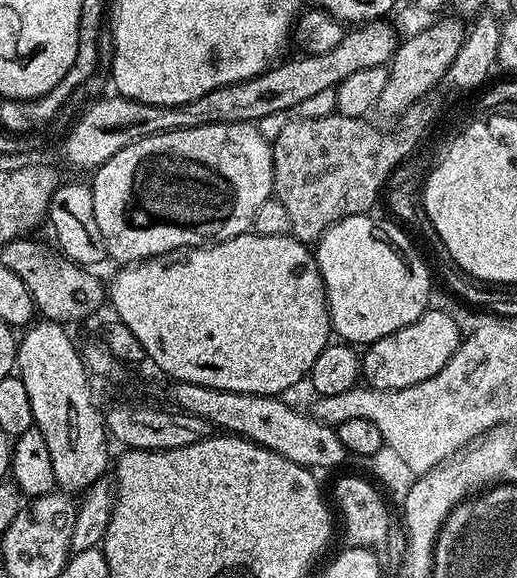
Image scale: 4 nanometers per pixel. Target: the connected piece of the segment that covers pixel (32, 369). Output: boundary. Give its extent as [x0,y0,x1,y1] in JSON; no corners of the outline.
[17,320,109,492]

